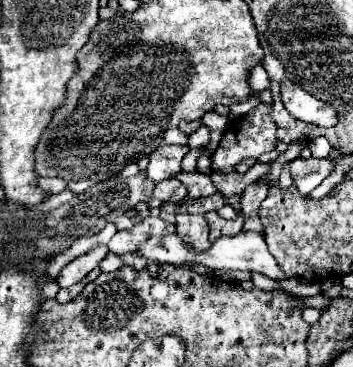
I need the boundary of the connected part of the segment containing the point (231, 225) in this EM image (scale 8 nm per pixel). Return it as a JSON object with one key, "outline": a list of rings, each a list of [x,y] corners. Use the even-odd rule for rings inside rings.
{"outline":[[[208,212],[204,218],[210,228],[210,242],[216,242],[220,236],[236,236],[236,232],[240,232],[242,224],[244,224],[242,218],[224,220],[216,212]]]}

